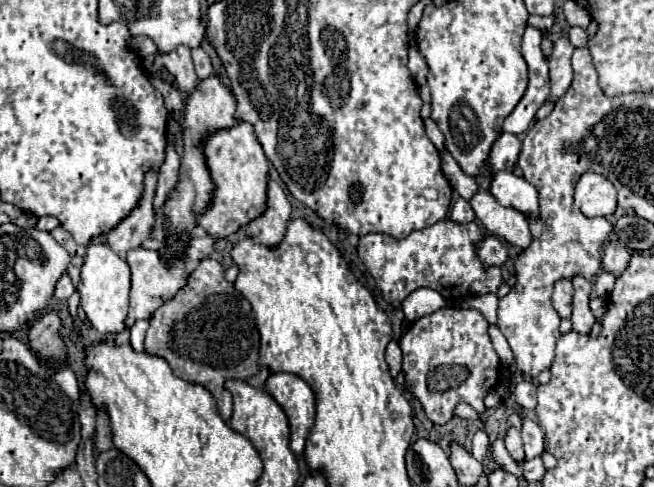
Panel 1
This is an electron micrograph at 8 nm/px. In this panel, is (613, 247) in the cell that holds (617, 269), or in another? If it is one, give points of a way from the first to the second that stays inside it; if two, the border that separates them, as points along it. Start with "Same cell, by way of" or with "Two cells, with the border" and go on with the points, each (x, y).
Same cell, by way of (610, 264)

